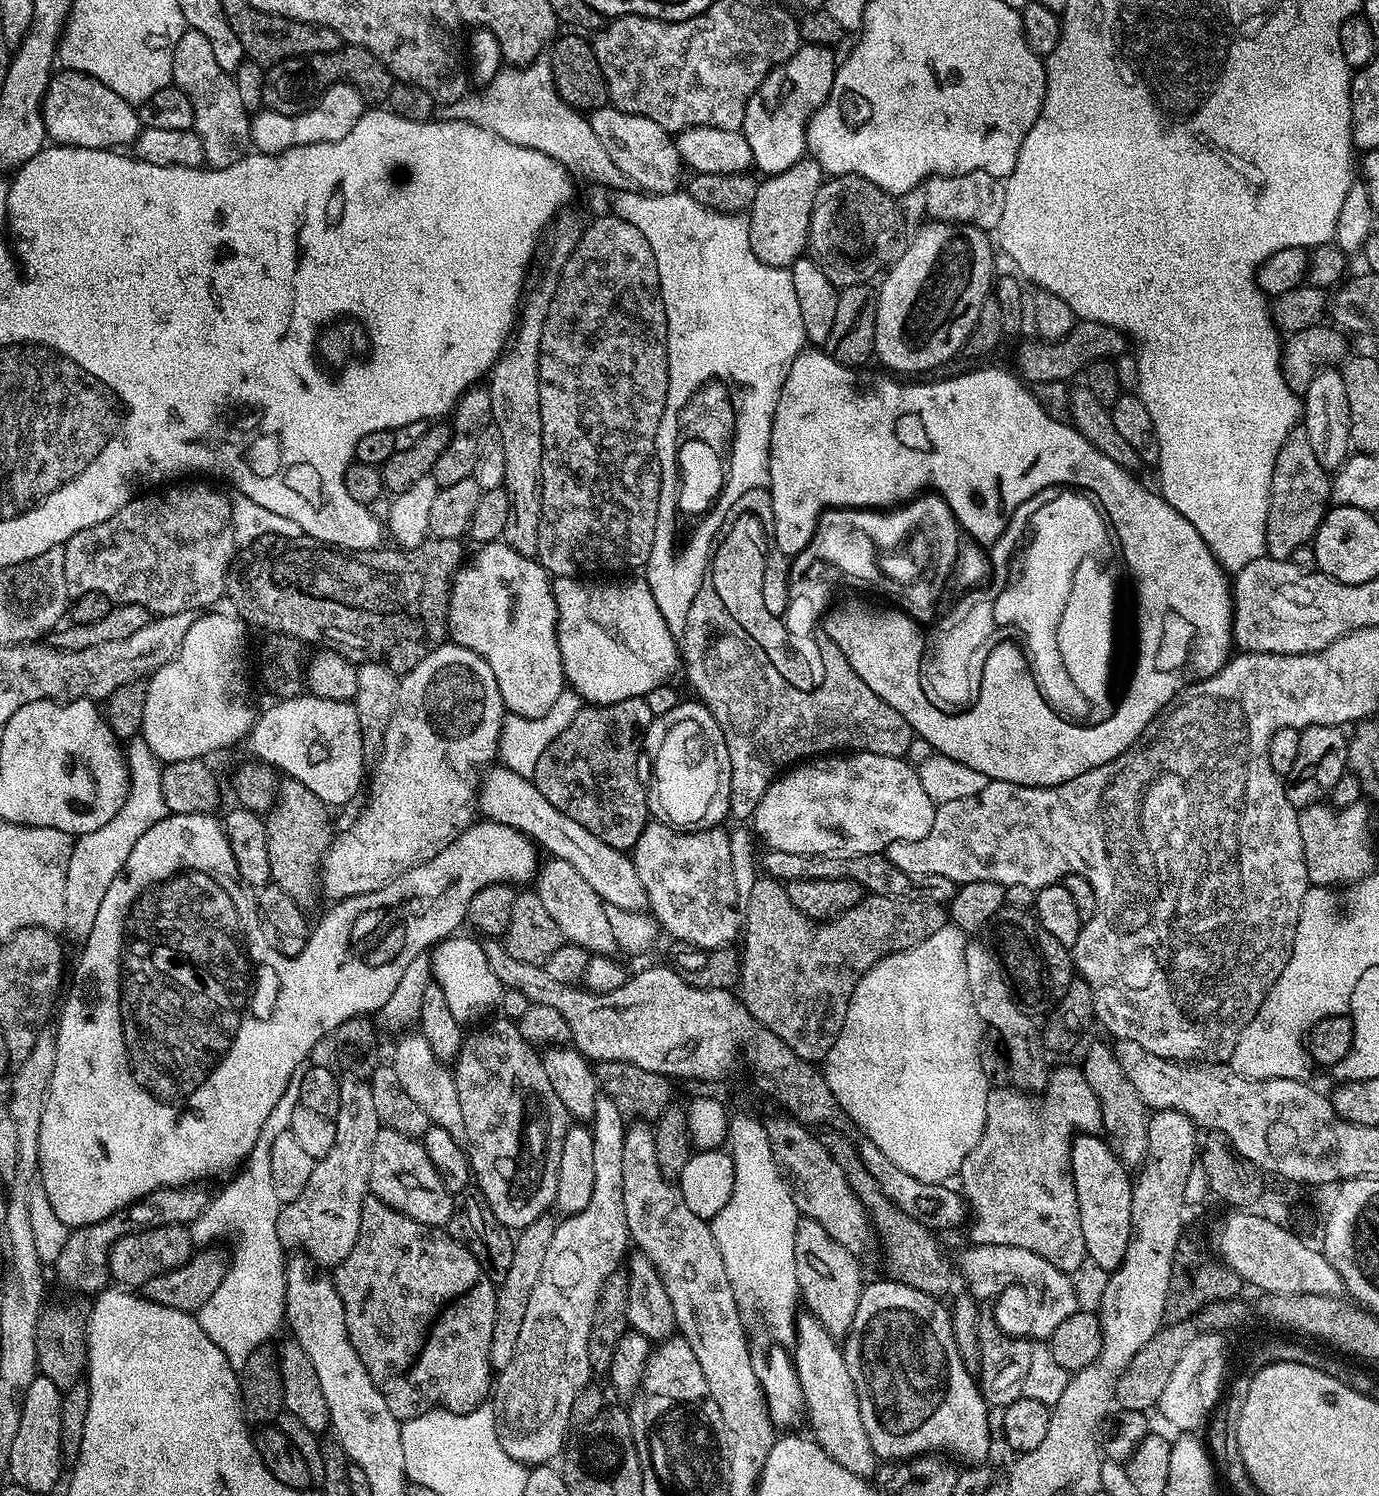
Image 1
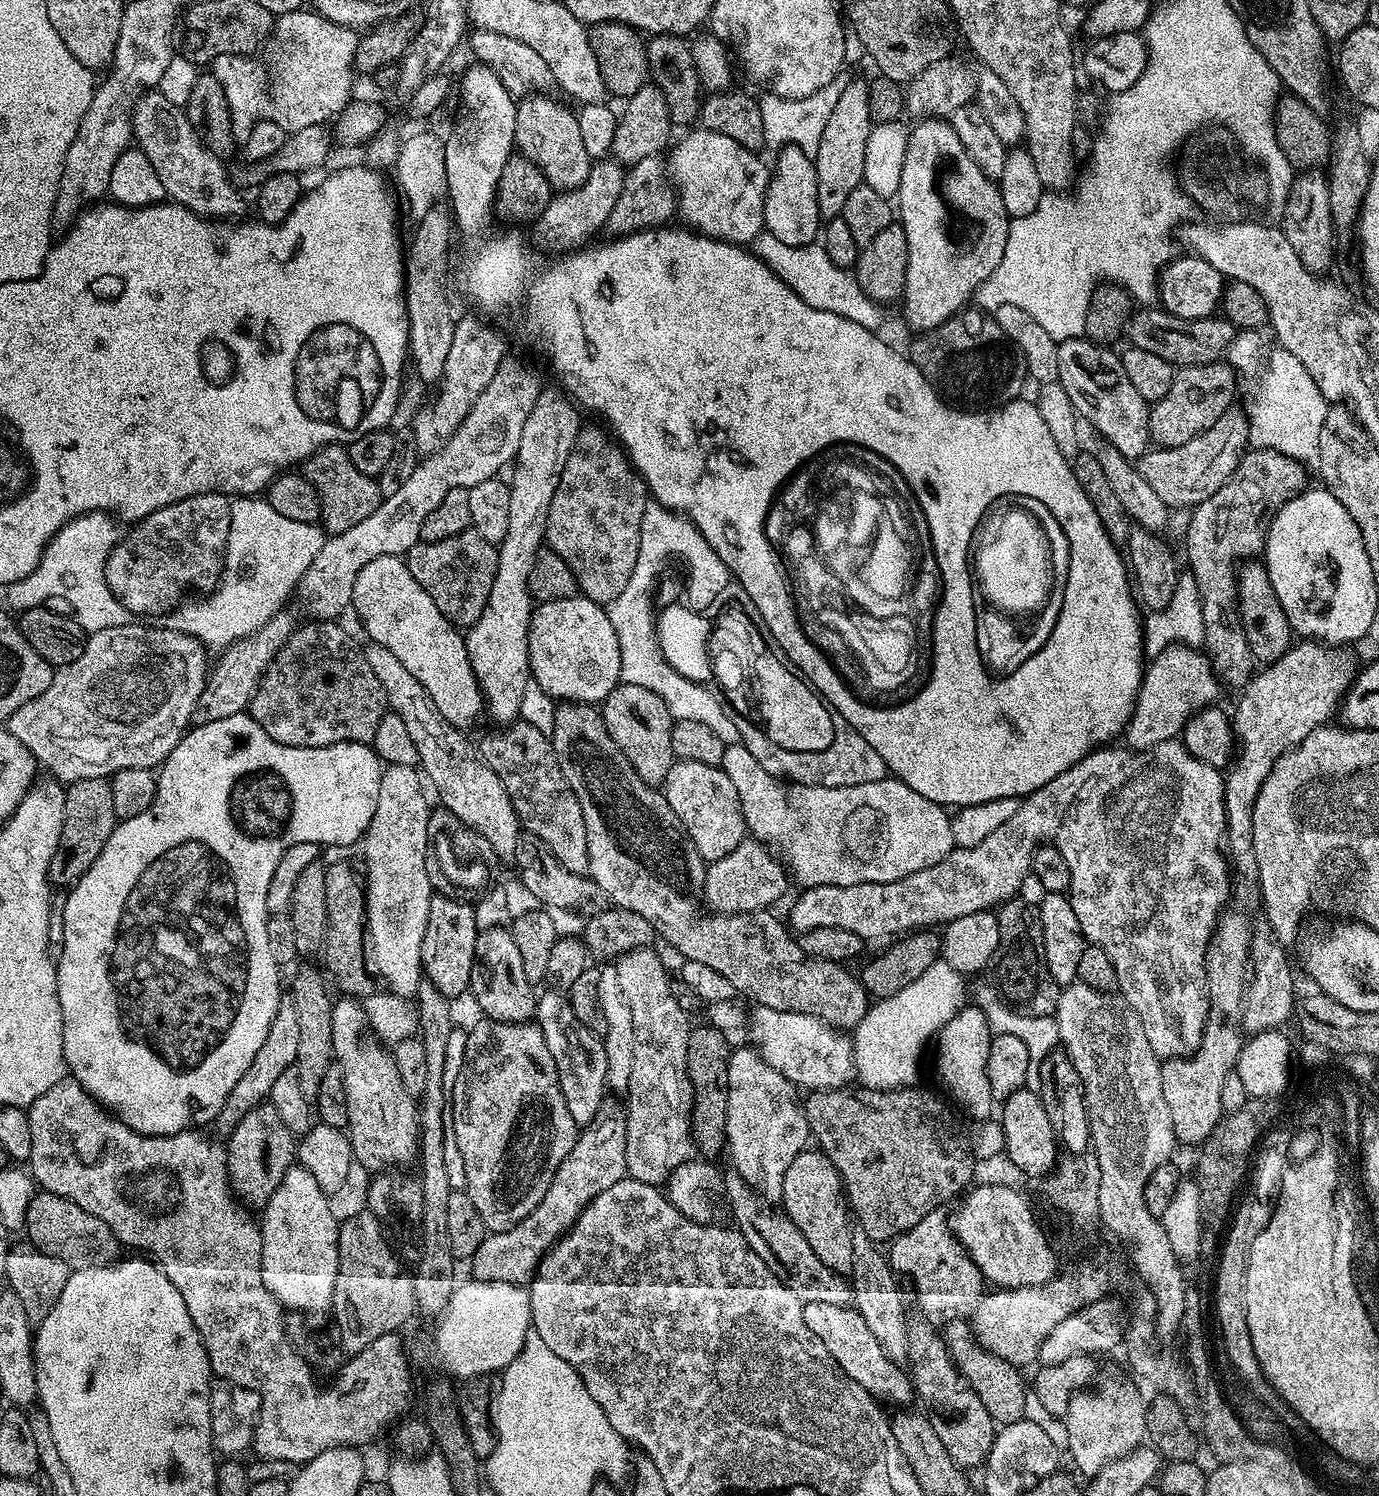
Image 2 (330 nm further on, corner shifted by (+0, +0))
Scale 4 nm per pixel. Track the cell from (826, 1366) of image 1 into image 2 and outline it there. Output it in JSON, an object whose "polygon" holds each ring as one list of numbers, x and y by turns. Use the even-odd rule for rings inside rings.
{"polygon":[[755,1047,731,1049,728,1059,728,1097,726,1098,726,1145,727,1155,732,1155,731,1167,747,1184,759,1192,765,1200,776,1202,782,1194,782,1180,786,1178,786,1170,790,1170,790,1162,794,1162,810,1144,808,1119,804,1117,801,1101,796,1100,798,1088,779,1073,774,1066,768,1065]]}

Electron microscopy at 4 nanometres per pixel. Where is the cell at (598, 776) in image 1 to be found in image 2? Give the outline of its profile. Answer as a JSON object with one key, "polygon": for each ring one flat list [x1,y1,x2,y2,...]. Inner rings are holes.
{"polygon":[[621,682,602,701,602,715,606,730,610,730,610,738,614,738,614,742,618,742,618,750,630,758,630,766,638,770,642,782,652,788,660,788,674,763,670,746,674,718,670,710,666,710,666,702,662,702,654,690,646,690,646,686,630,686]]}

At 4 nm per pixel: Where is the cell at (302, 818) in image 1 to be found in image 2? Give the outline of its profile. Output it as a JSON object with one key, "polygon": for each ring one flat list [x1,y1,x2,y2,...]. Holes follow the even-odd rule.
{"polygon":[[316,968,302,969,293,978,292,989,290,989,294,1010,298,1010,298,1054,294,1066,298,1070,298,1083,302,1086,302,1094,306,1094,310,1098,315,1098,318,1094,318,1086,322,1082,326,1070,333,1067,334,1064,332,1050,334,1000,333,997,328,997,328,992,324,989,325,977,322,975,321,969]]}

